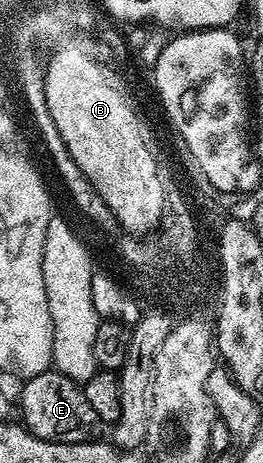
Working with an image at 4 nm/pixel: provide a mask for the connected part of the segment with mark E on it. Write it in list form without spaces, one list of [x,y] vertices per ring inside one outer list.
[[[48,369],[45,373],[26,380],[22,387],[23,392],[17,395],[17,411],[22,426],[38,439],[54,443],[89,443],[96,438],[95,430],[100,430],[101,424],[80,384],[74,383],[60,371]]]

